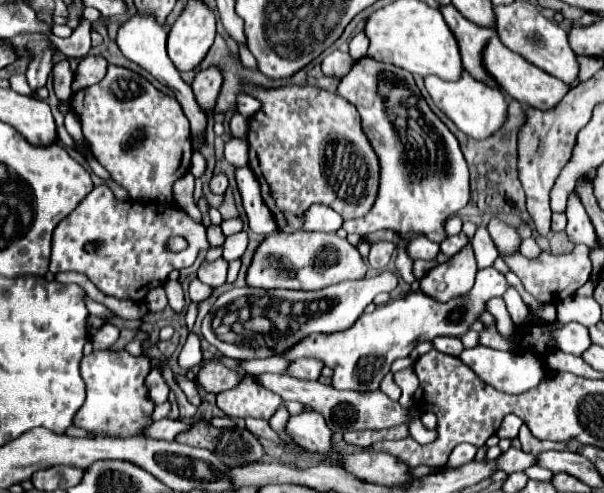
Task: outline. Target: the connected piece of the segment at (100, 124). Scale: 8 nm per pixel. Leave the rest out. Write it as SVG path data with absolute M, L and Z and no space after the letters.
M111 64L99 84L71 96L71 110L81 122L93 156L129 190L131 198L173 202L171 186L189 172L193 154L189 120L175 98L159 94L143 76Z

